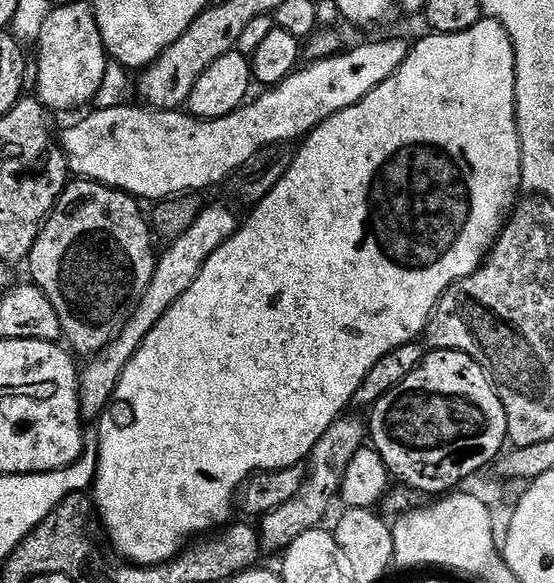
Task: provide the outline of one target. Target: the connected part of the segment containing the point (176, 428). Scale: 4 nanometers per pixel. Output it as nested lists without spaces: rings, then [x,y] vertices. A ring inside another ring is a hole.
[[[485,16],[476,24],[472,24],[472,28],[468,28],[459,34],[435,34],[430,32],[427,35],[427,38],[420,39],[418,43],[415,41],[411,45],[410,53],[406,55],[404,64],[400,64],[397,72],[388,80],[384,80],[384,84],[377,86],[371,94],[364,96],[364,100],[360,100],[352,108],[344,108],[336,116],[324,120],[315,130],[310,131],[305,138],[301,139],[299,146],[302,147],[299,148],[298,155],[295,153],[291,157],[288,172],[284,172],[284,176],[270,189],[268,196],[264,196],[264,200],[257,202],[251,209],[254,211],[247,218],[244,218],[237,232],[224,244],[220,244],[220,248],[216,248],[216,252],[212,252],[212,256],[208,256],[208,264],[204,264],[200,276],[196,276],[196,280],[192,280],[192,288],[188,288],[188,292],[184,292],[184,296],[180,296],[176,300],[176,304],[168,307],[162,319],[152,328],[152,332],[148,332],[144,344],[134,353],[132,360],[124,368],[118,386],[114,389],[114,396],[110,400],[110,405],[107,406],[106,411],[96,422],[96,426],[98,426],[98,443],[96,443],[98,467],[92,487],[92,501],[97,521],[100,523],[101,529],[102,526],[106,529],[106,538],[110,541],[111,548],[115,550],[113,553],[119,559],[135,566],[158,566],[159,563],[176,557],[195,536],[209,535],[215,528],[221,528],[231,521],[230,513],[234,510],[234,504],[236,508],[236,495],[251,475],[258,471],[284,469],[298,463],[305,463],[309,459],[312,448],[320,440],[320,436],[324,436],[324,432],[328,432],[330,425],[343,417],[345,410],[342,409],[353,403],[356,388],[360,388],[364,376],[368,376],[368,372],[372,372],[372,368],[376,368],[380,356],[388,356],[388,352],[421,339],[425,335],[426,326],[430,323],[432,312],[438,301],[444,296],[446,289],[452,283],[459,282],[461,278],[472,276],[472,272],[478,270],[479,266],[486,261],[487,254],[494,247],[495,242],[498,241],[498,237],[501,236],[507,222],[510,221],[510,216],[520,201],[518,190],[523,189],[522,145],[520,144],[518,119],[516,118],[516,58],[512,40],[506,29],[496,19]]]

